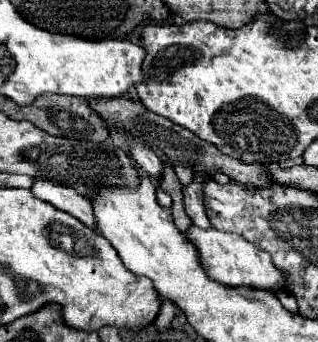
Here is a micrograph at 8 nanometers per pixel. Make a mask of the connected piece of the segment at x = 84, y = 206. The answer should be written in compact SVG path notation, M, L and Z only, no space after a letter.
M34 179L34 185L30 189L34 193L34 197L52 203L56 209L62 209L70 215L74 215L78 221L82 221L88 229L92 229L94 233L100 235L98 223L94 219L94 209L92 203L82 197L78 191L74 191L72 187L62 187L58 183L46 183L42 179Z

